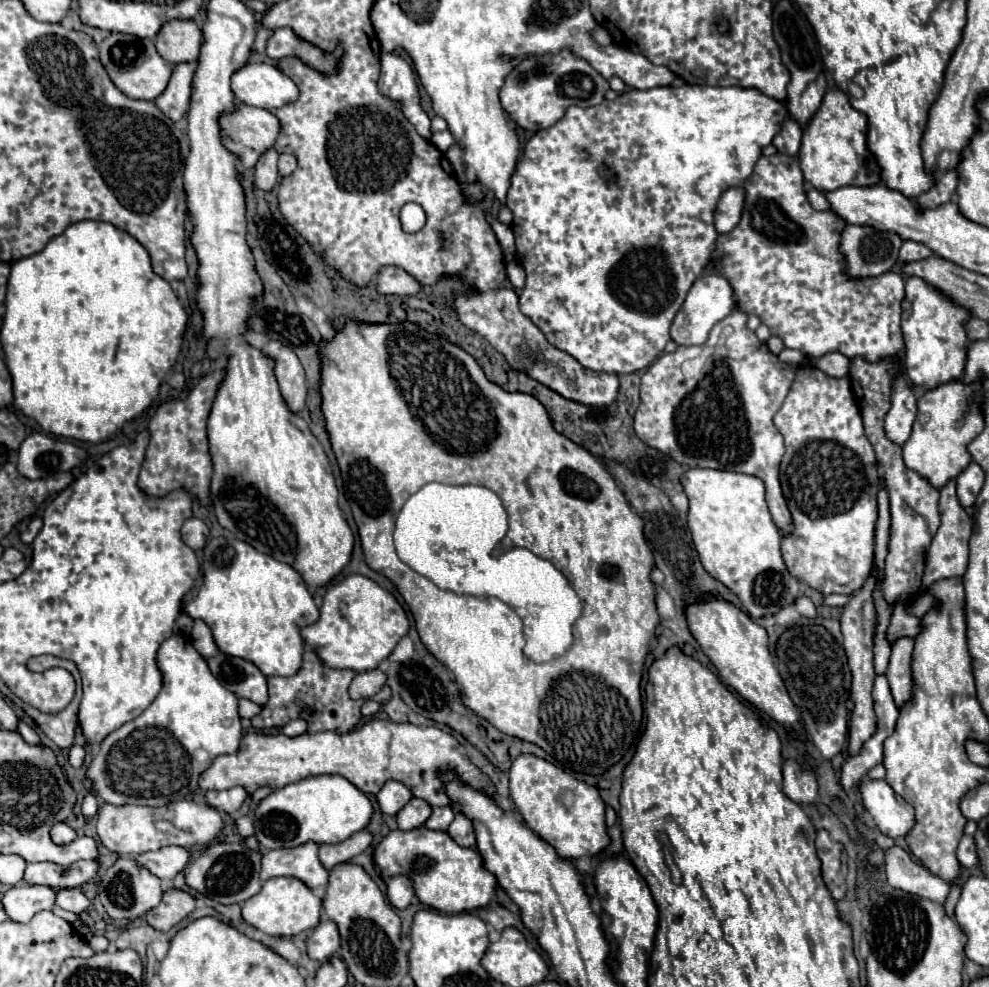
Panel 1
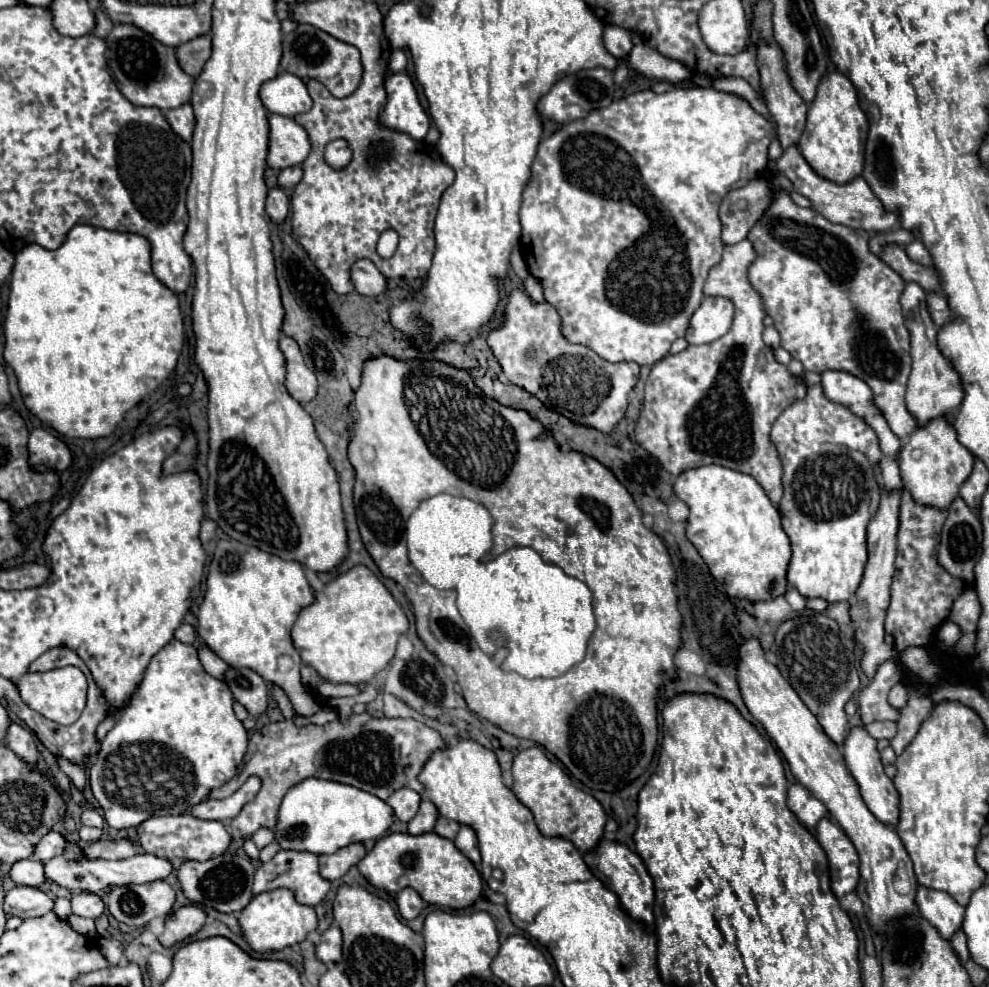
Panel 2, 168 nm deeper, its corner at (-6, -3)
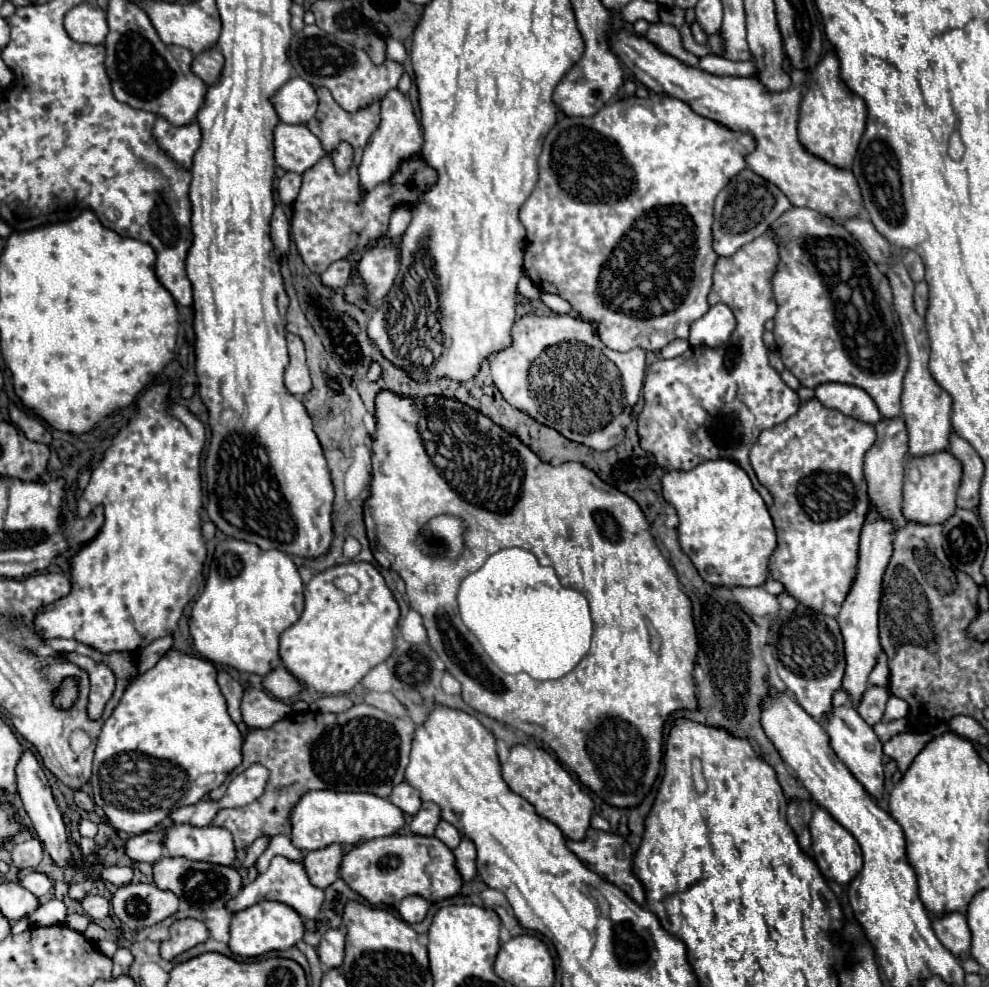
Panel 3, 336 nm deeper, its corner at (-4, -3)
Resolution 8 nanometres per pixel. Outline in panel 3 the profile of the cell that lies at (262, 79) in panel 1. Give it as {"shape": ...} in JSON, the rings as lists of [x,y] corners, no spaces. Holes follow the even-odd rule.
{"shape":[[[290,78],[272,98],[270,98],[278,118],[286,124],[304,124],[316,114],[318,98],[314,88],[302,78]]]}

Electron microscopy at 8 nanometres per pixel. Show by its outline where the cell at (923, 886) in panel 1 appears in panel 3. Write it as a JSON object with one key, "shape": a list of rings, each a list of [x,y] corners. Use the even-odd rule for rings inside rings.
{"shape":[[[958,912],[942,914],[932,918],[932,930],[938,936],[938,940],[960,960],[964,962],[970,956],[970,928],[966,924],[966,918]]]}

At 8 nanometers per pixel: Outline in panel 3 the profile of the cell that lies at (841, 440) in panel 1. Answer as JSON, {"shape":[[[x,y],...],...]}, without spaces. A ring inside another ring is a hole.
{"shape":[[[812,398],[800,404],[800,410],[786,422],[760,434],[750,450],[750,464],[758,480],[774,496],[770,516],[776,526],[778,548],[770,556],[770,576],[784,584],[786,592],[808,608],[822,608],[826,600],[842,604],[856,578],[860,530],[868,514],[868,496],[864,482],[864,456],[876,442],[876,430],[834,408],[826,408]]]}

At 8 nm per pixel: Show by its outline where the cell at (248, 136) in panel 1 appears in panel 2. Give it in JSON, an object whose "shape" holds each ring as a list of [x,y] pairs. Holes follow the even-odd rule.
{"shape":[[[270,114],[268,166],[278,170],[298,166],[306,160],[308,152],[310,148],[306,130],[292,118]]]}

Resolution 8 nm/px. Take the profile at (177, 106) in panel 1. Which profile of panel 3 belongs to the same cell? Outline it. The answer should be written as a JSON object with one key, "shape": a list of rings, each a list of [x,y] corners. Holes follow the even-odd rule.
{"shape":[[[158,116],[154,124],[154,136],[158,146],[168,152],[184,168],[192,166],[192,156],[200,146],[200,126],[196,122],[186,126],[174,126],[166,118]]]}

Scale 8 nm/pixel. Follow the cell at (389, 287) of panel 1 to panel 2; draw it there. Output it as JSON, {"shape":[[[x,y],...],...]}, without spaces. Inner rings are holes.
{"shape":[[[366,258],[354,262],[350,268],[350,280],[354,282],[356,292],[362,296],[378,296],[386,292],[386,278],[380,274],[380,270]]]}

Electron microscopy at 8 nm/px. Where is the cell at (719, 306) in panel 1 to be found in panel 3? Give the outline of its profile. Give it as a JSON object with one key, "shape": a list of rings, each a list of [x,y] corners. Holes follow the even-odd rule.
{"shape":[[[714,304],[710,310],[690,326],[688,342],[692,346],[720,346],[736,326],[734,314],[726,304]]]}

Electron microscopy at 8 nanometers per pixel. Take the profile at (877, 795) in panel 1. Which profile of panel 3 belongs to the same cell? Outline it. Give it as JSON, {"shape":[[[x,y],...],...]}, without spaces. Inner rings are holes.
{"shape":[[[846,704],[842,708],[834,708],[832,710],[832,716],[824,724],[824,728],[826,728],[828,736],[830,736],[830,744],[832,744],[834,752],[838,754],[838,758],[848,766],[848,770],[866,788],[866,792],[874,800],[880,800],[882,792],[884,792],[886,778],[884,778],[884,766],[882,766],[882,742],[874,734],[872,726],[868,726],[860,718],[860,714],[856,712],[856,708],[852,708],[850,704]]]}

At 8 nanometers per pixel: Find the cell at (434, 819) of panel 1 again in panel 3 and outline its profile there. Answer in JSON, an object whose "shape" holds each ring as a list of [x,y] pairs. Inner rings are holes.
{"shape":[[[440,820],[440,824],[436,826],[436,832],[434,832],[434,836],[438,838],[438,840],[442,840],[448,848],[456,848],[458,846],[458,842],[460,842],[460,832],[452,826],[452,824],[448,824],[446,820]]]}

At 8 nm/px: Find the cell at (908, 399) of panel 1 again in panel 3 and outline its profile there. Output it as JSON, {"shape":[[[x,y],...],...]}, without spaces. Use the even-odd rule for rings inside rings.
{"shape":[[[792,208],[772,224],[772,230],[780,254],[772,276],[772,292],[778,304],[774,336],[786,368],[808,388],[816,388],[822,382],[860,386],[872,396],[882,418],[900,418],[900,394],[902,378],[908,368],[908,354],[886,274],[868,258],[860,242],[856,242],[842,224],[824,218],[814,210]]]}

